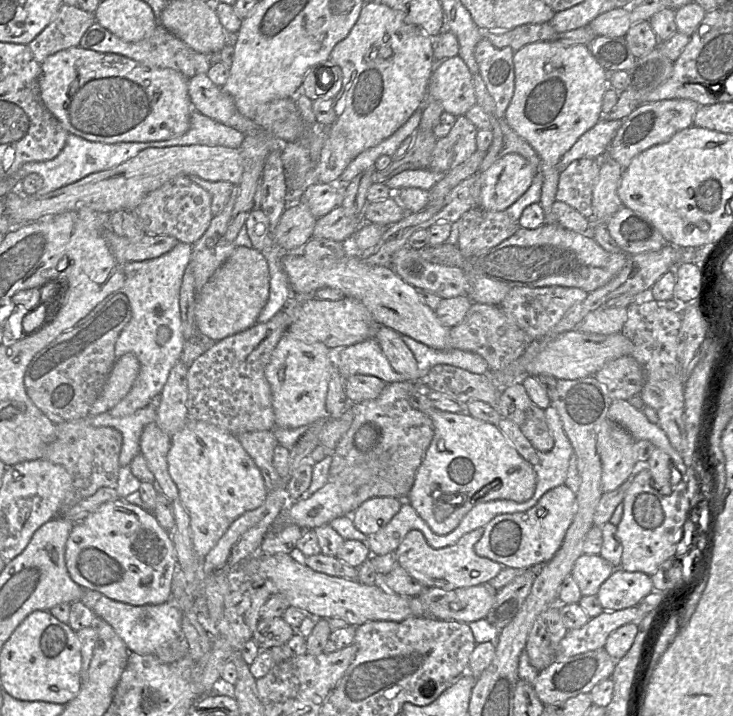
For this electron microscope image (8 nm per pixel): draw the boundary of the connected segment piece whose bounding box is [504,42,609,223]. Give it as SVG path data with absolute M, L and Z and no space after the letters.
M535 42L528 44L513 54L515 85L514 94L504 114L507 124L521 138L526 140L540 158L543 175L540 205L545 222L556 223L552 215L552 205L559 180L558 163L562 156L574 145L578 138L601 119L601 107L608 88L608 73L597 62L588 45L564 44L560 42Z

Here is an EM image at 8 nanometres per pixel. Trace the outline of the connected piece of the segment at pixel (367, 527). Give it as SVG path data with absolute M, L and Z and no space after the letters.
M373 497L362 503L352 514L354 526L366 536L384 528L399 512L402 500L393 497Z

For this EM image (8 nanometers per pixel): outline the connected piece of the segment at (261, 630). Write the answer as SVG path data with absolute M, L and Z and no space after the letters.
M283 618L259 619L252 639L259 649L270 649L284 645L293 636L296 629Z

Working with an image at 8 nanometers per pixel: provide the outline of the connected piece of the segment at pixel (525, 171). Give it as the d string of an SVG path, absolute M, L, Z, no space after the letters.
M504 155L487 170L480 171L478 206L490 211L506 210L528 190L535 174L535 168L521 155Z

